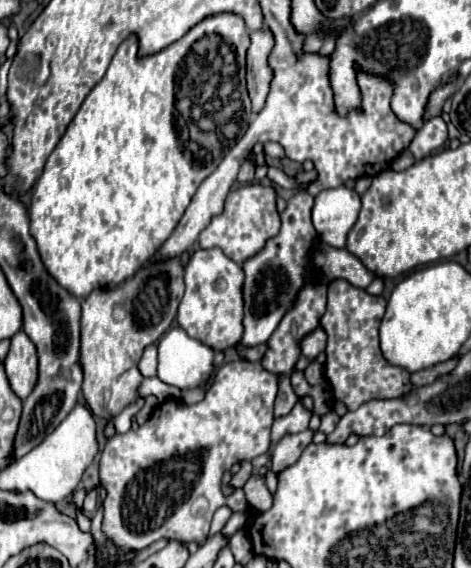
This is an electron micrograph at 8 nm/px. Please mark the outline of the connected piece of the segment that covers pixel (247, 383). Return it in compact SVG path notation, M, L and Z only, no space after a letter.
M232 361L214 373L212 385L206 389L206 395L200 403L184 405L166 401L154 409L148 423L108 439L99 464L99 485L107 490L102 521L106 539L114 541L114 545L124 551L142 551L162 537L182 543L196 541L198 545L204 545L214 511L226 505L226 497L220 491L220 479L224 471L228 471L234 463L252 461L270 449L270 427L274 421L272 409L276 393L276 373L266 371L260 363Z

